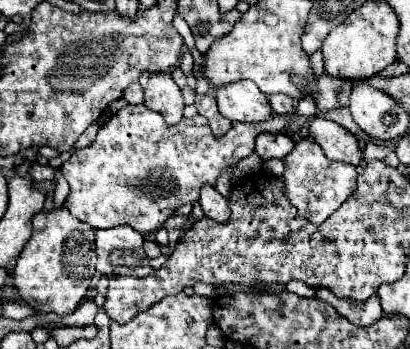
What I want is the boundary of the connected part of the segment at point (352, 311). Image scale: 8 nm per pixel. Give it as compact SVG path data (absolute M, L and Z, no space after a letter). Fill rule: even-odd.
M317 288L317 298L331 304L343 318L351 320L351 324L355 324L355 326L375 324L375 320L379 320L383 316L377 294L371 296L369 300L365 300L365 302L353 302L353 300L335 298L327 288Z

